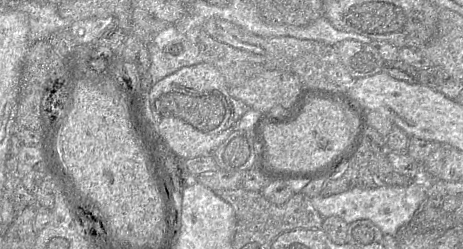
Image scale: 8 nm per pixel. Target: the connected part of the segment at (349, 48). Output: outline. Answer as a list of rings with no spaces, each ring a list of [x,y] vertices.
[[[345,40],[333,46],[345,68],[355,79],[382,72],[385,61],[370,44]]]

